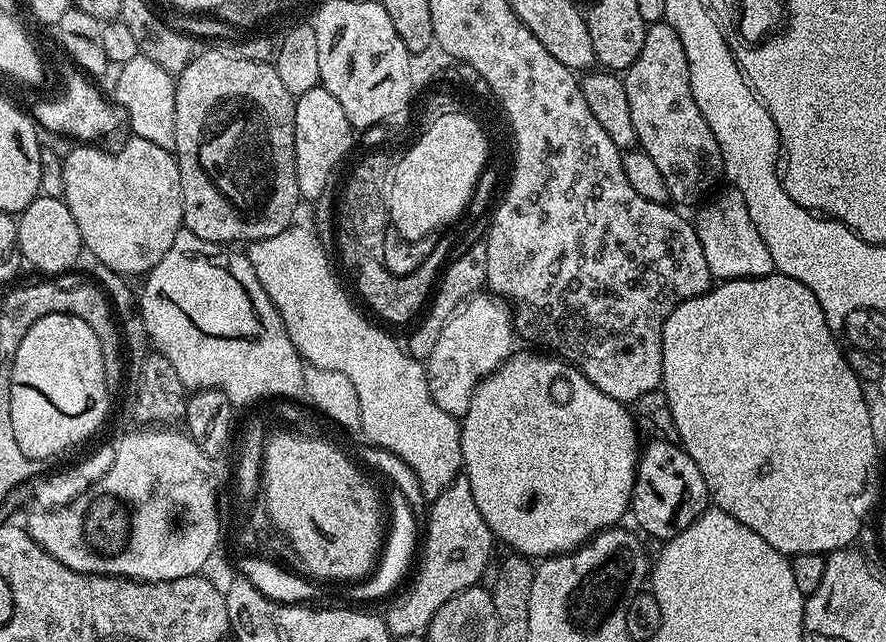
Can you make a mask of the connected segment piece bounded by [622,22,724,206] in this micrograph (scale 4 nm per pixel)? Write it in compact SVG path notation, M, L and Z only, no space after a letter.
M663 22L648 25L646 42L642 42L638 58L627 72L623 73L622 79L626 86L626 98L630 102L630 118L634 118L637 145L646 154L650 154L650 159L658 165L658 170L666 182L669 201L676 206L692 204L695 200L703 201L712 192L711 188L722 180L724 163L718 138L714 138L714 130L706 126L706 118L702 118L702 110L698 110L698 102L694 102L694 94L690 90L686 50L682 50L678 34L674 34L674 30Z

